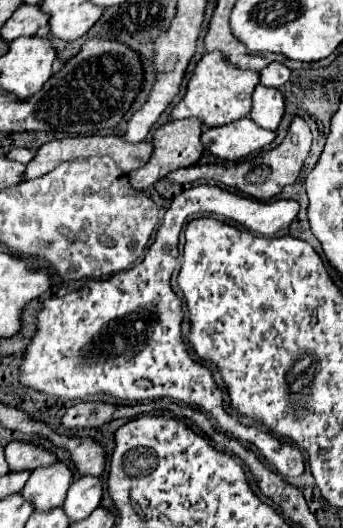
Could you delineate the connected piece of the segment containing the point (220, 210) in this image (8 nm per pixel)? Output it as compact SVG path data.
M207 184L183 190L173 198L165 212L163 224L143 262L133 266L133 270L117 272L107 280L87 280L79 290L43 302L43 310L37 314L37 334L27 346L21 364L21 384L71 400L107 394L119 402L171 398L187 406L197 406L211 414L219 426L237 440L255 444L277 474L289 480L301 476L305 470L301 448L283 444L255 426L243 426L227 412L223 392L215 384L211 370L203 362L193 360L187 352L187 344L181 336L183 306L171 288L171 274L179 256L179 234L189 218L213 214L233 220L255 234L275 236L289 228L297 212L299 202L295 200L277 198L263 202Z

